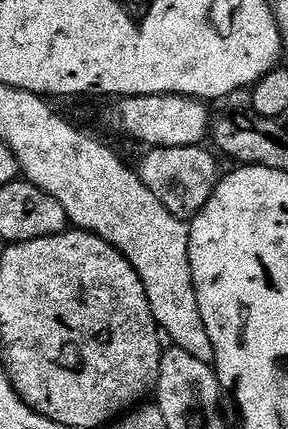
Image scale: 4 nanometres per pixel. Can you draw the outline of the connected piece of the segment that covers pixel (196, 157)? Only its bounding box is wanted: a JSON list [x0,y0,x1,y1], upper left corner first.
[137,146,221,222]

